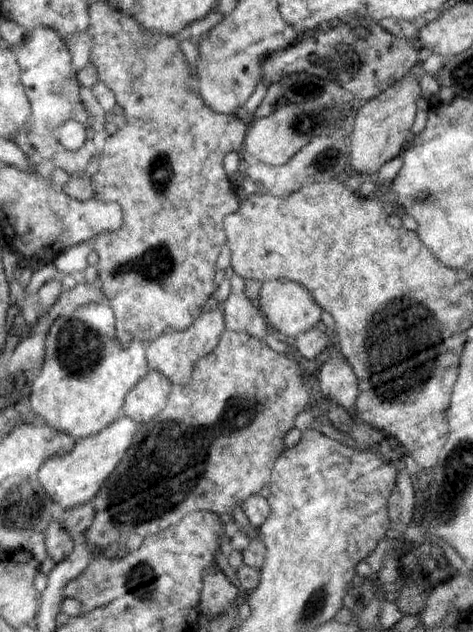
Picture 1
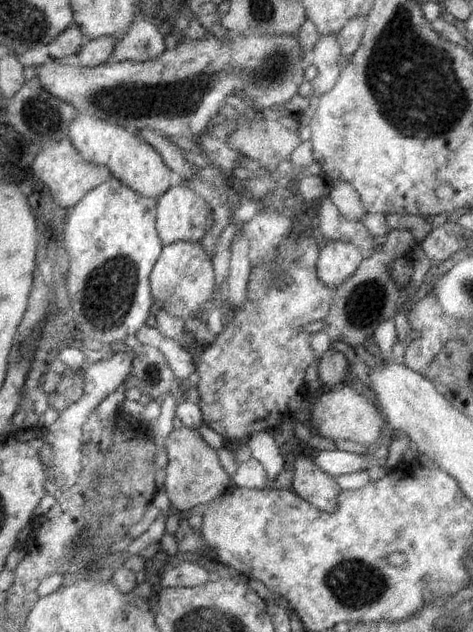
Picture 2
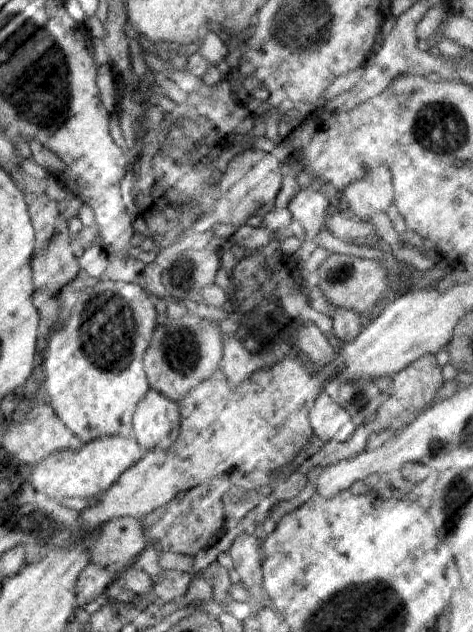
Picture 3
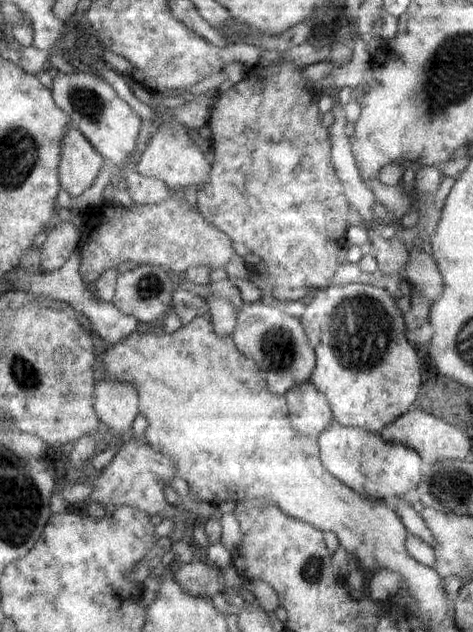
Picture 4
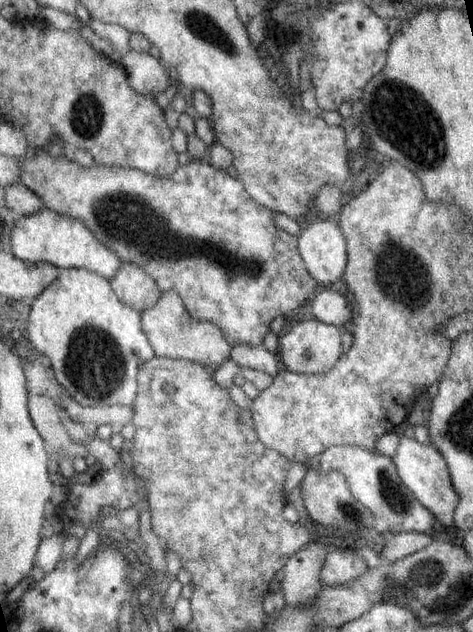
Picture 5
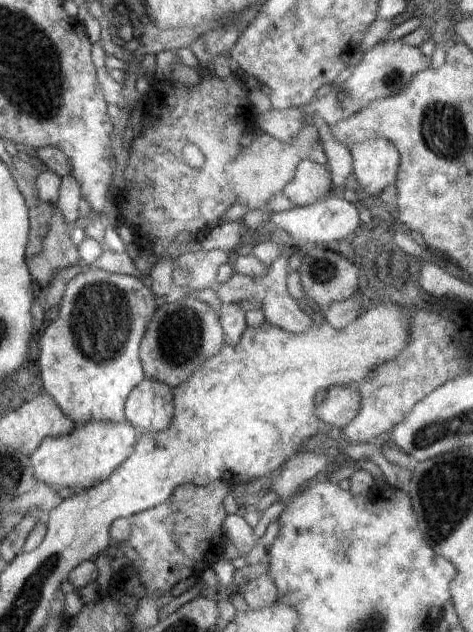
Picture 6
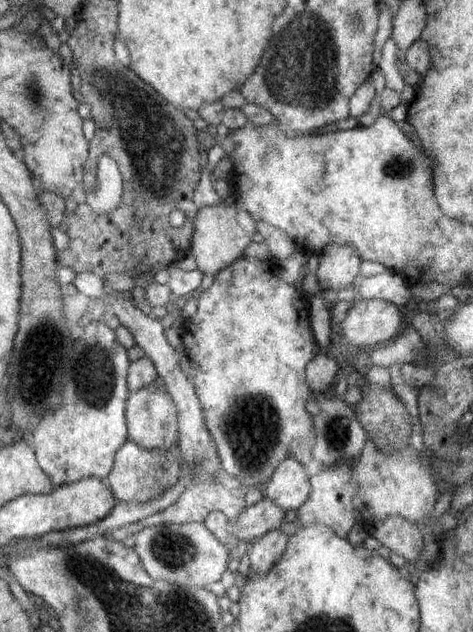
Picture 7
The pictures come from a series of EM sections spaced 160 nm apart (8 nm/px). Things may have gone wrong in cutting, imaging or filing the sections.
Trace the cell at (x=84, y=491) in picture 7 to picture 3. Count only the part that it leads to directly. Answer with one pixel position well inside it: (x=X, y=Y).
(x=88, y=473)

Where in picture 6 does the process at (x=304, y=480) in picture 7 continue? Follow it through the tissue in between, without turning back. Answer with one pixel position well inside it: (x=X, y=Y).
(x=343, y=404)

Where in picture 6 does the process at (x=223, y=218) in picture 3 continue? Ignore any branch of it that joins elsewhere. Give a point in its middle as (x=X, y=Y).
(x=267, y=166)

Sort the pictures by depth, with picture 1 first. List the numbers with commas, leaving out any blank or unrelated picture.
1, 5, 4, 6, 3, 2, 7

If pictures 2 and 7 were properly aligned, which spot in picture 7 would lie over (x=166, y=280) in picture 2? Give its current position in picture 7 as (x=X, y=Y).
(x=133, y=393)

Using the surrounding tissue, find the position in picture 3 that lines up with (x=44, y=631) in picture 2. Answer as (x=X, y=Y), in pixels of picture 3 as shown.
(x=145, y=0)

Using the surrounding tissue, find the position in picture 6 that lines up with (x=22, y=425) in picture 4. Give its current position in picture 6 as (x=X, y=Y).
(x=432, y=407)

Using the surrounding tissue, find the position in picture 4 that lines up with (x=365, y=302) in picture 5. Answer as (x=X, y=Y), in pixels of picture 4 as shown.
(x=89, y=319)

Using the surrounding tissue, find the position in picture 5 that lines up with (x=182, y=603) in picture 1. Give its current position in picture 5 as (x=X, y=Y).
(x=116, y=101)

